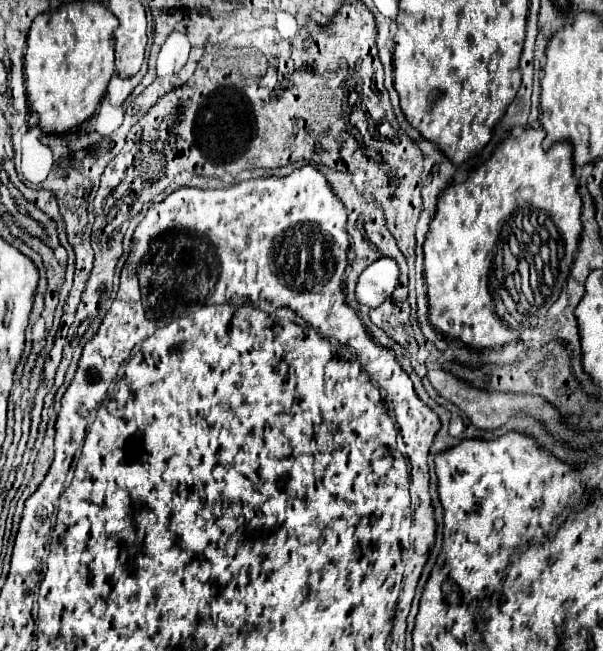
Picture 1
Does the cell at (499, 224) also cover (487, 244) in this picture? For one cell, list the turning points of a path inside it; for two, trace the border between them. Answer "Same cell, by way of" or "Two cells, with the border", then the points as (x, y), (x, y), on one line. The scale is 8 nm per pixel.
Same cell, by way of (494, 234)

